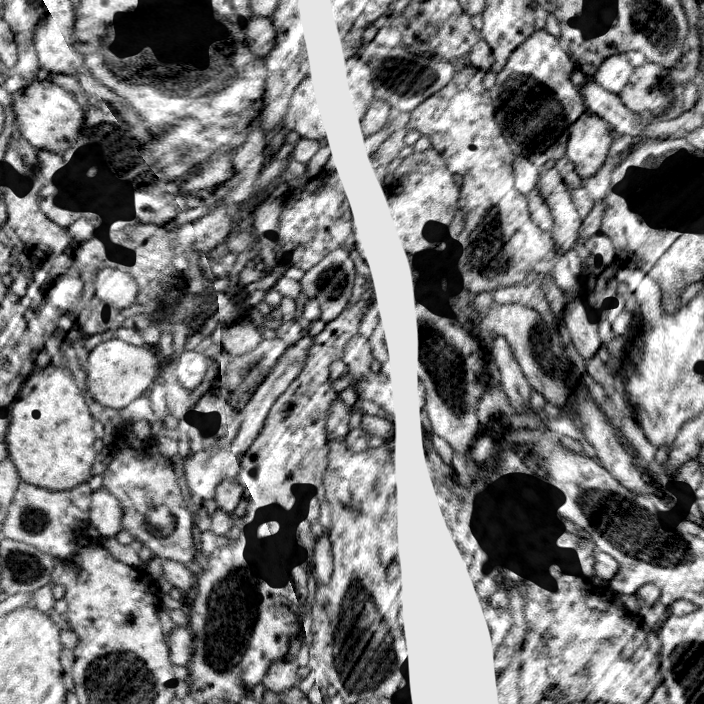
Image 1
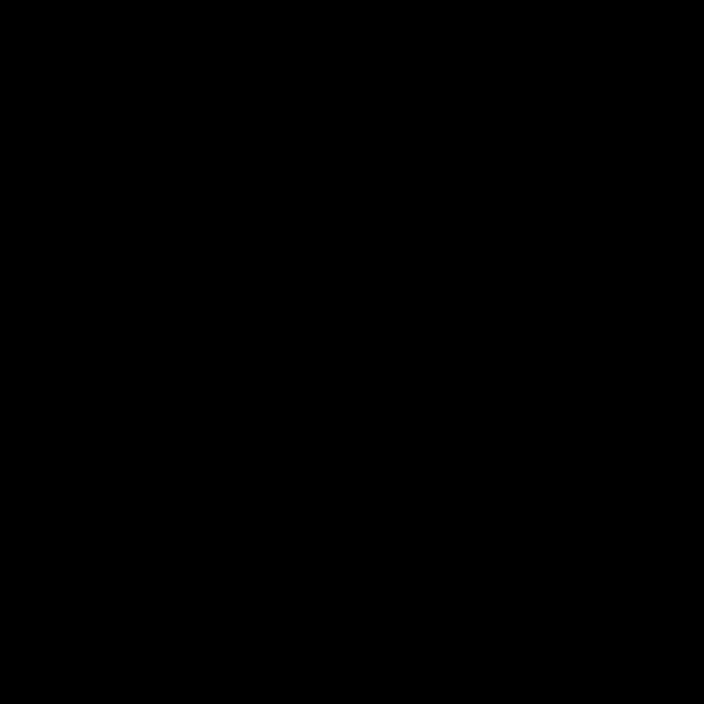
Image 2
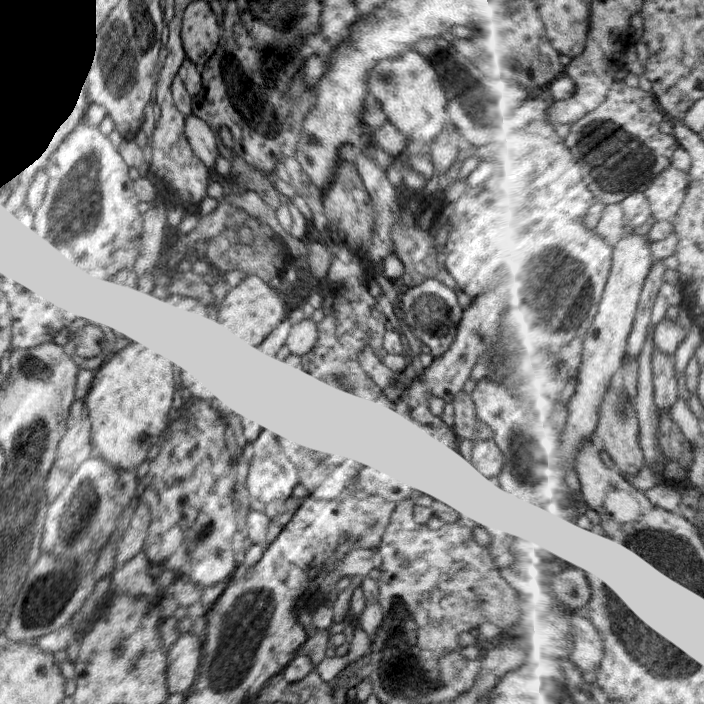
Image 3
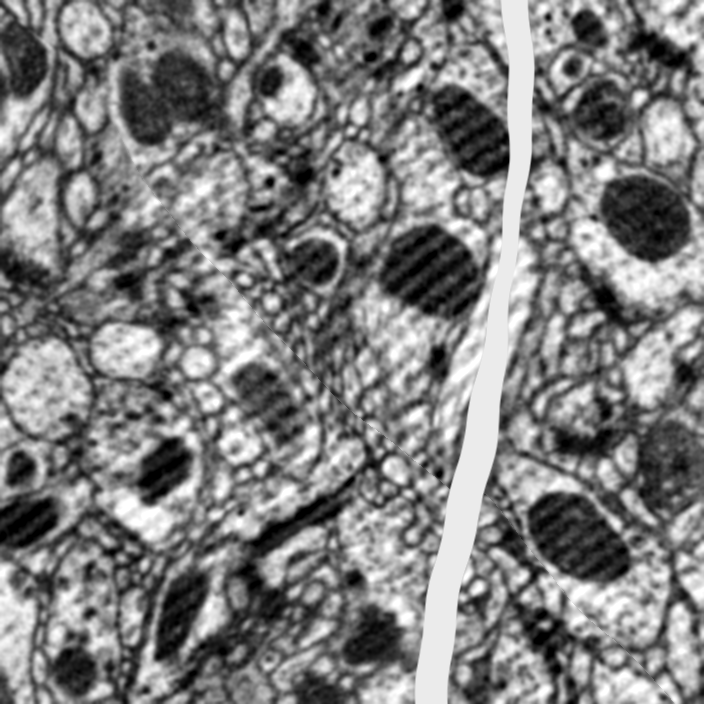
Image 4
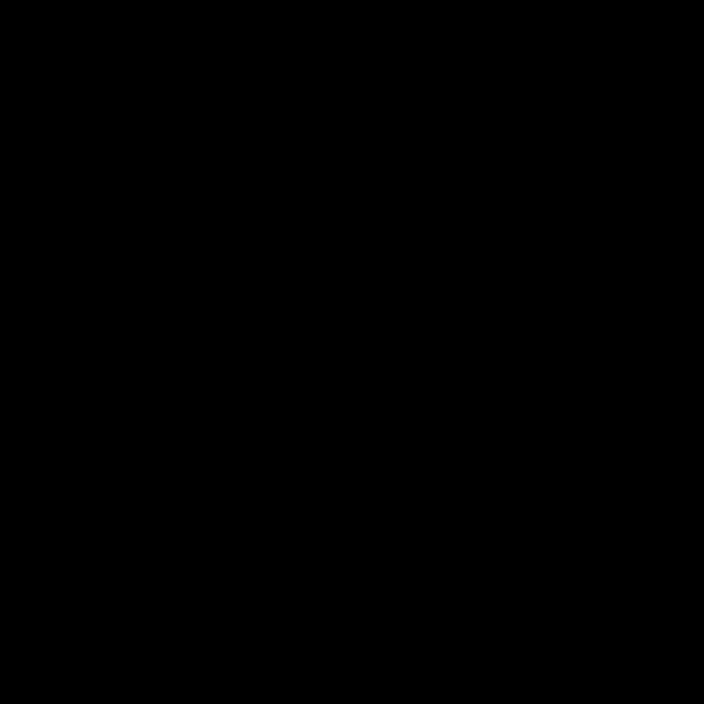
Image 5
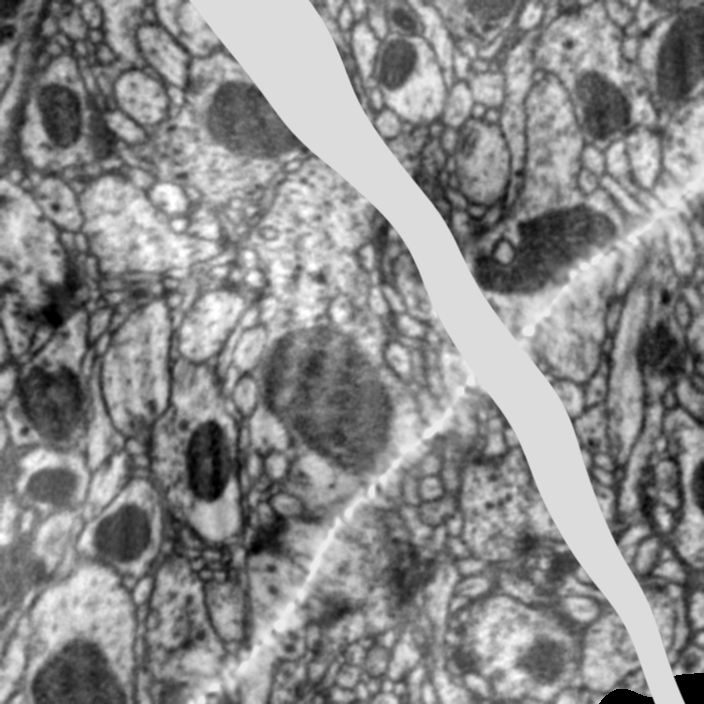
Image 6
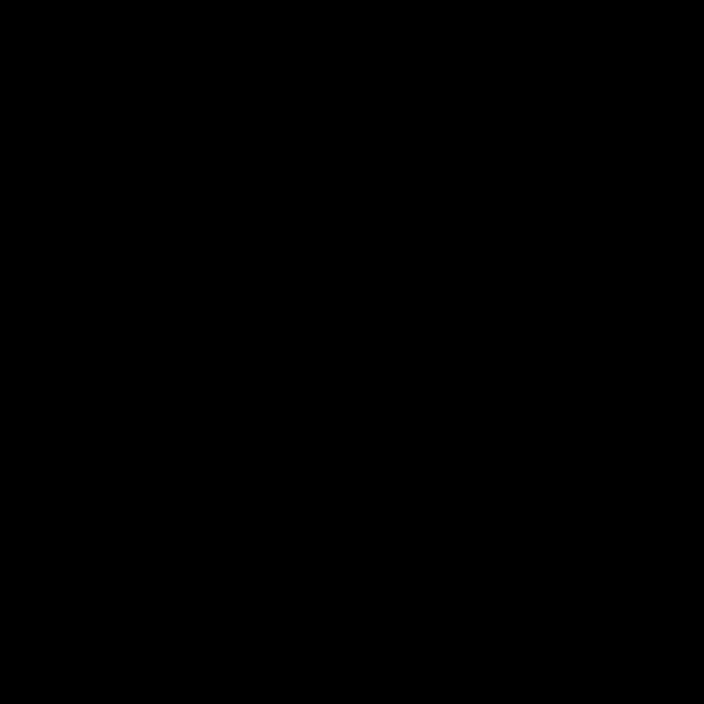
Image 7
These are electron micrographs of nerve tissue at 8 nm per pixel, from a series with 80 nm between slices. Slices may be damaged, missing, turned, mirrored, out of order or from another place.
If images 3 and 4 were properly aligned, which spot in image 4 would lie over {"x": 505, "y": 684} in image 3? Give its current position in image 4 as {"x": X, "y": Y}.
{"x": 501, "y": 628}

